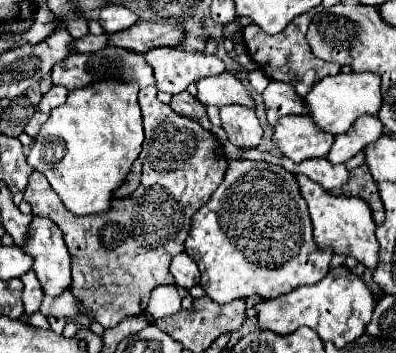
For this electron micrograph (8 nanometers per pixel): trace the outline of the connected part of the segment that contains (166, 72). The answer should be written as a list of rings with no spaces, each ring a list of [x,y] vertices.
[[[152,48],[144,54],[144,60],[154,70],[156,88],[168,94],[180,94],[192,82],[226,70],[216,54],[190,54],[178,48]]]

